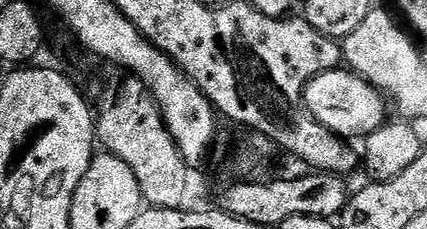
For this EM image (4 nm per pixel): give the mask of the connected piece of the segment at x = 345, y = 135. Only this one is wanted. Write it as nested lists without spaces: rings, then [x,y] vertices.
[[[348,69],[319,73],[305,87],[305,108],[309,110],[310,115],[328,131],[346,141],[354,141],[353,139],[357,138],[360,140],[384,127],[387,122],[385,103],[387,107],[386,96]]]

